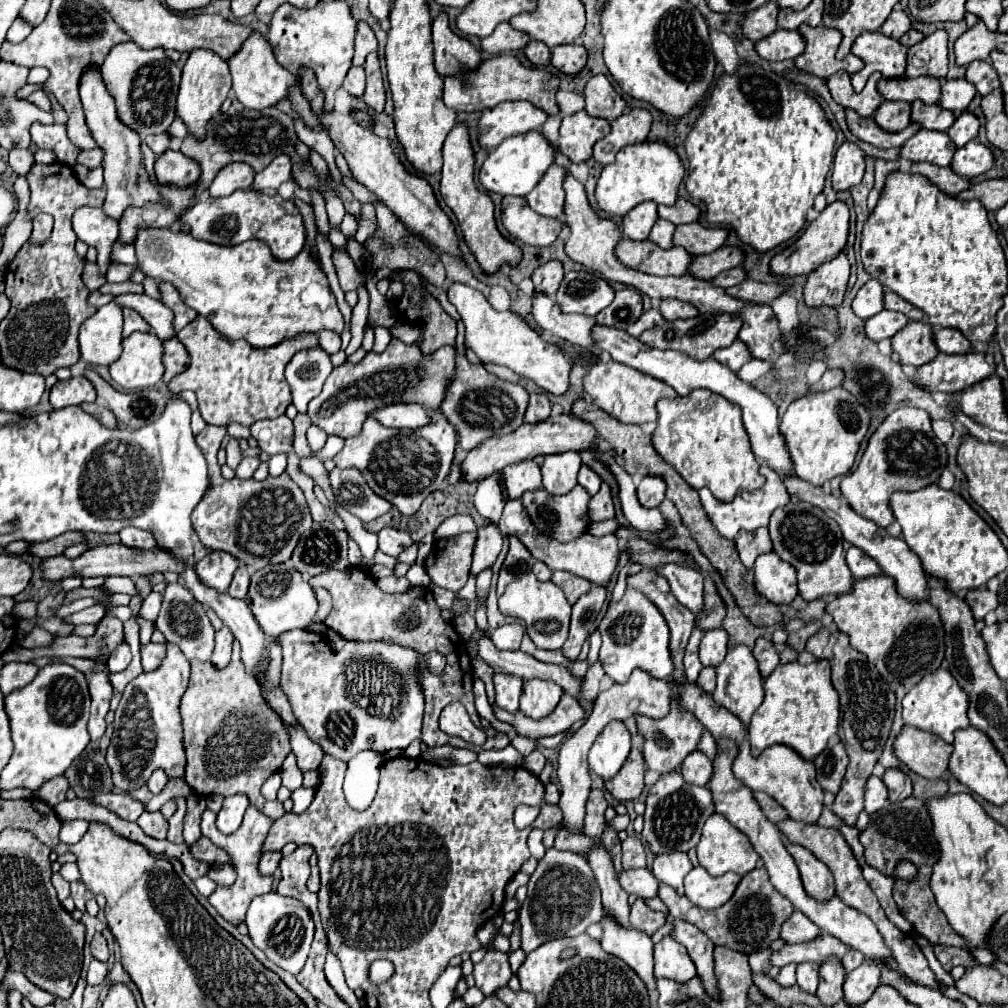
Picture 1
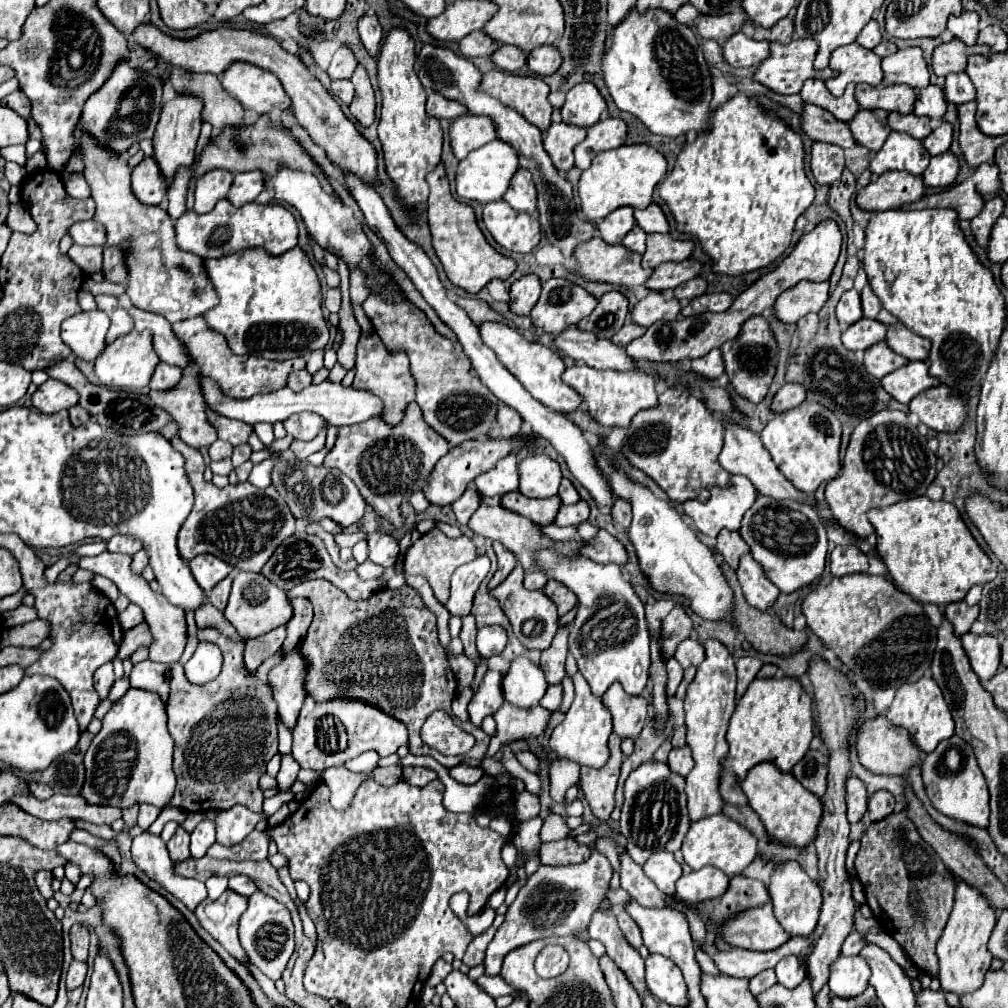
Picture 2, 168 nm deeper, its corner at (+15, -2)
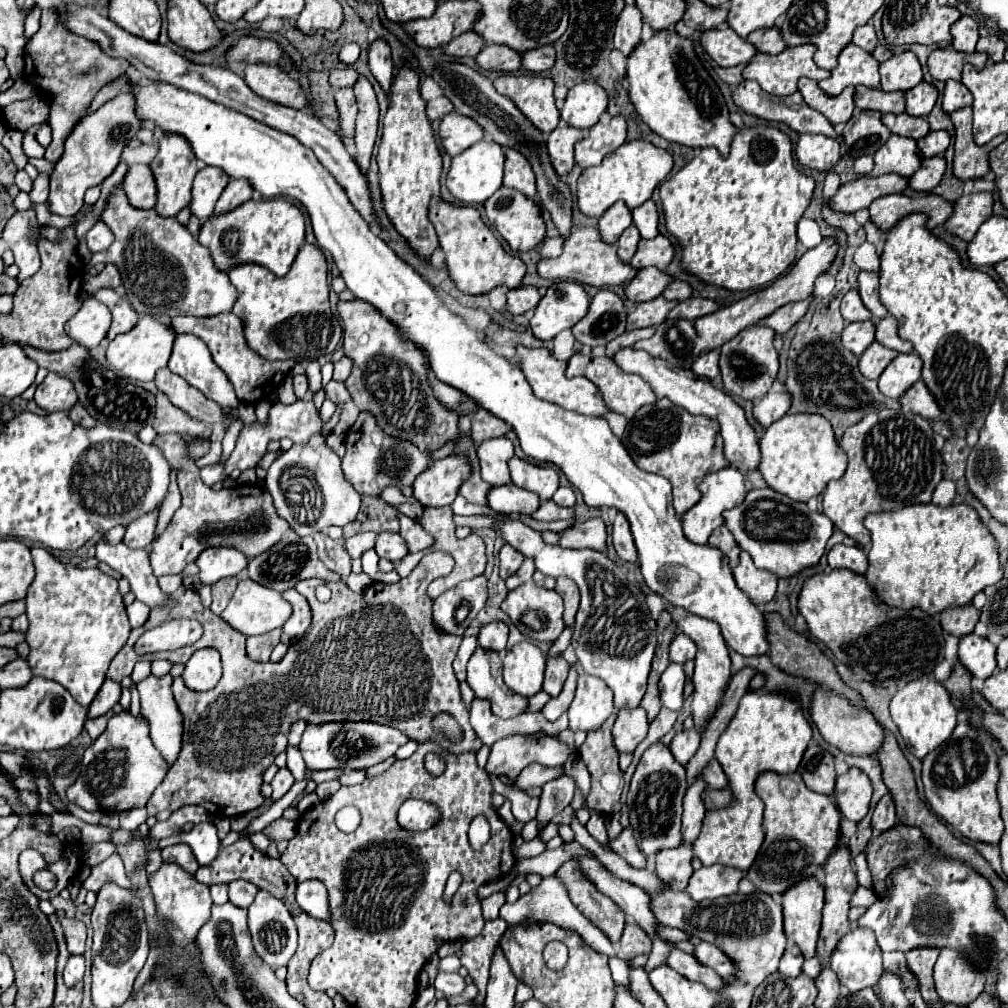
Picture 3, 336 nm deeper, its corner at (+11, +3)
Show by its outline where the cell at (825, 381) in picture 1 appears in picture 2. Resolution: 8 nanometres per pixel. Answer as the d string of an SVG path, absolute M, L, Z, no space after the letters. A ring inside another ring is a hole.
M784 384L772 398L770 410L774 414L780 414L780 412L800 406L804 400L806 400L806 388L802 384Z

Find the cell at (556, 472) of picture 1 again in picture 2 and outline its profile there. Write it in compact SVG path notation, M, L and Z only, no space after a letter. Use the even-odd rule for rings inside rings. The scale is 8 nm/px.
M528 456L518 464L520 493L528 498L548 498L558 494L562 480L560 466L548 456Z

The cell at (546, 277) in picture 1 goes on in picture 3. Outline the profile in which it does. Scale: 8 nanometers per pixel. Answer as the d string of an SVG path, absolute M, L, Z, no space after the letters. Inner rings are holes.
M522 285L522 287L516 287L516 289L510 289L508 291L508 311L512 315L522 315L530 309L534 309L540 301L540 293L534 285Z

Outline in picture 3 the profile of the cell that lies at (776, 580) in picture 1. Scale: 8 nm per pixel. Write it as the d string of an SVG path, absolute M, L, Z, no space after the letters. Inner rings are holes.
M742 551L740 553L740 563L738 567L734 569L734 579L738 583L738 587L752 599L752 603L756 605L764 605L768 603L774 593L776 593L776 585L778 585L778 577L768 573L768 571L762 571L754 565L752 557Z

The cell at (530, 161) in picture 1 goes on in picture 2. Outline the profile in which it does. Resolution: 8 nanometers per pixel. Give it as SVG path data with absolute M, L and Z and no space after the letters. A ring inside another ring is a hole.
M492 140L482 148L472 150L464 160L460 160L456 172L456 194L464 200L476 200L480 204L500 200L508 190L510 178L514 176L516 168L518 168L516 150L512 150L512 146L506 146L506 142L502 140Z

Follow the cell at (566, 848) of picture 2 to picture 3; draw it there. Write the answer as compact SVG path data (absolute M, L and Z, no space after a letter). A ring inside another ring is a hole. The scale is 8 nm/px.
M566 861L556 871L556 877L566 885L570 901L580 909L580 913L602 929L612 943L620 941L626 915L608 895L600 893L592 885L592 881L580 869L580 861Z

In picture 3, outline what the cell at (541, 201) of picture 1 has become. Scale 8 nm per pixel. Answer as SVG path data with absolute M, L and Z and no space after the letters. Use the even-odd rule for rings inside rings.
M512 149L506 151L506 171L504 171L504 185L524 193L528 199L536 197L536 183L534 173L528 159L522 153Z

